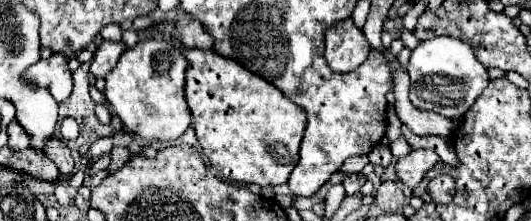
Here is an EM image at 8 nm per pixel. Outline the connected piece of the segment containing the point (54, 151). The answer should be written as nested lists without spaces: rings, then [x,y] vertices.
[[[51,138],[47,142],[47,150],[45,150],[45,156],[49,160],[53,160],[57,164],[57,168],[61,170],[61,174],[71,174],[73,172],[73,156],[71,156],[71,150],[67,148],[67,144],[59,138]]]

